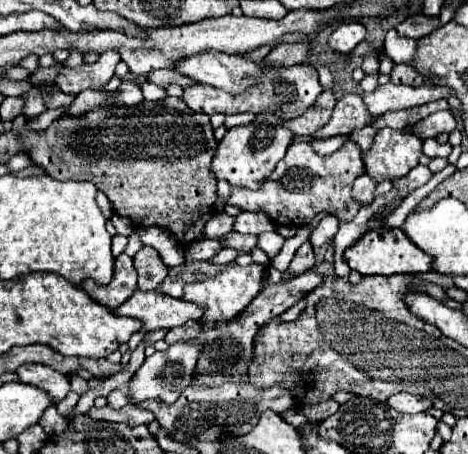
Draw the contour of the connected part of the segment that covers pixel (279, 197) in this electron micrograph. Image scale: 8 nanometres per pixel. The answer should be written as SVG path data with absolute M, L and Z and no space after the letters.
M294 141L288 147L286 157L276 165L270 179L266 179L258 191L234 187L228 203L238 205L244 211L264 211L270 215L274 225L300 227L322 211L338 217L340 223L348 223L358 213L358 205L352 199L352 183L362 173L364 163L360 159L360 147L354 141L344 143L336 153L324 157L314 153L308 141Z

